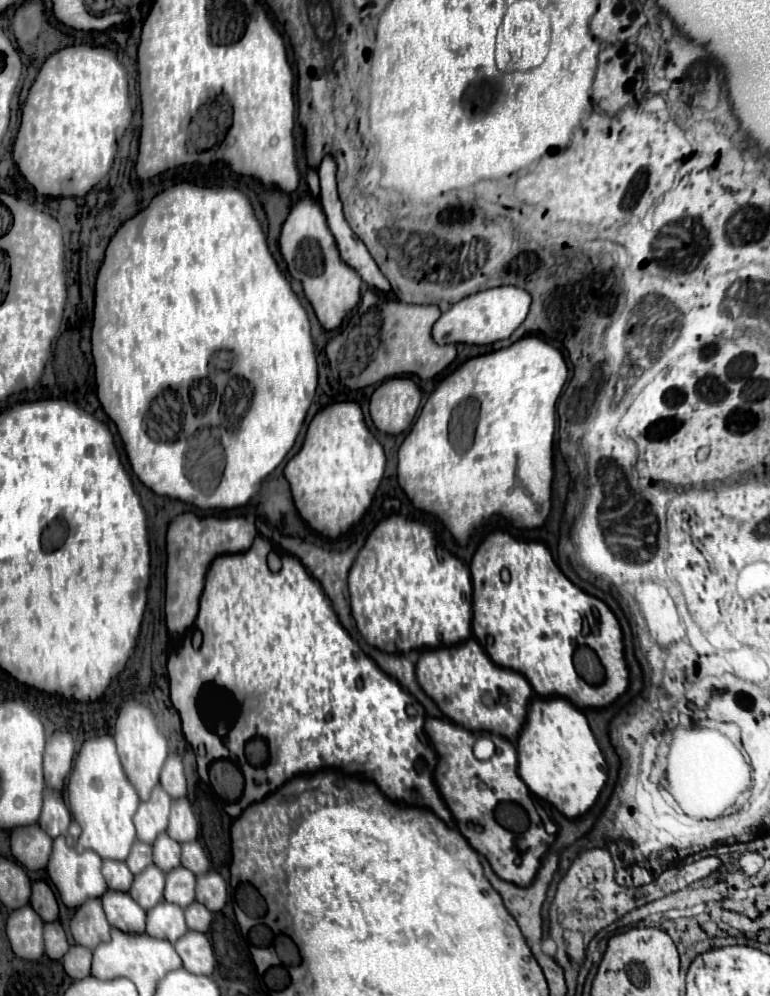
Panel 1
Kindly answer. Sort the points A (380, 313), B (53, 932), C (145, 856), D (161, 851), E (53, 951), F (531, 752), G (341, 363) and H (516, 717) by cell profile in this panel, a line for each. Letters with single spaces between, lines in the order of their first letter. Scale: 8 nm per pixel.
A G
B E
C
D
F
H

